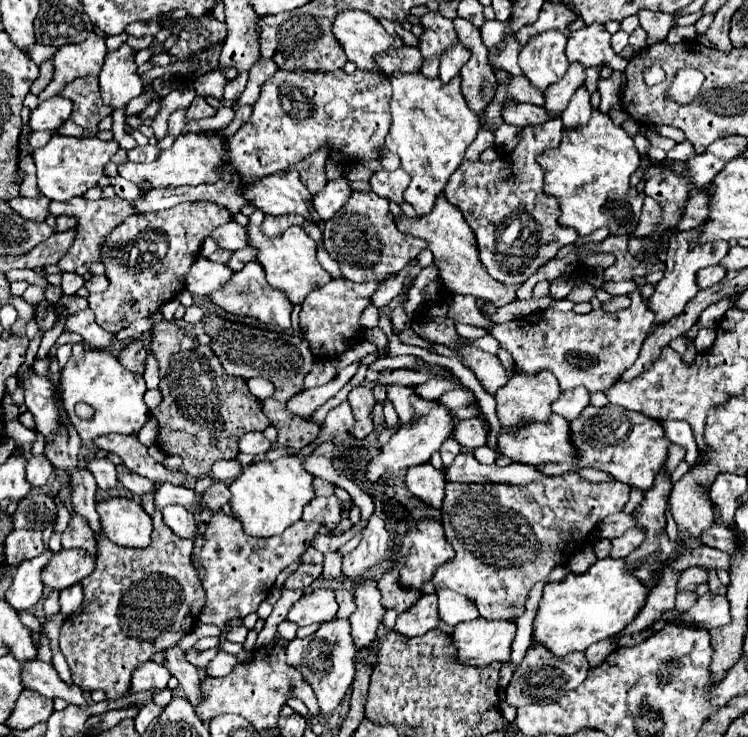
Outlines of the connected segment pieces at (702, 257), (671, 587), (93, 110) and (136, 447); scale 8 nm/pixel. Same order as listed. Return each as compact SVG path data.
M698 228L696 230L690 230L690 232L676 232L674 236L670 236L668 240L668 248L666 248L666 272L664 272L664 278L654 286L654 294L650 296L648 300L648 308L654 310L656 314L656 320L654 320L654 326L658 324L666 324L670 318L682 314L684 306L698 294L698 286L696 286L696 274L700 268L706 268L706 266L714 266L718 264L726 250L728 248L718 248L714 244L704 244L704 246L696 246L694 250L688 250L688 238L694 238L698 236Z
M664 568L662 578L658 582L658 586L654 586L654 590L650 592L642 612L628 624L628 628L624 632L620 632L618 636L624 634L632 634L632 632L640 632L644 628L648 628L652 622L660 620L664 610L674 608L674 598L676 598L676 582L680 578L680 572L674 572L672 568Z
M84 76L82 80L70 82L70 88L62 90L62 96L72 100L72 112L80 112L78 126L92 132L92 136L96 136L100 120L112 114L112 108L104 106L102 98L98 96L98 76Z
M110 434L110 436L98 436L92 440L92 444L100 450L112 452L122 458L124 466L128 470L146 476L148 480L162 480L162 482L172 482L176 486L184 484L184 474L182 472L170 472L162 464L154 462L148 456L148 448L138 442L136 436L124 436L124 434Z

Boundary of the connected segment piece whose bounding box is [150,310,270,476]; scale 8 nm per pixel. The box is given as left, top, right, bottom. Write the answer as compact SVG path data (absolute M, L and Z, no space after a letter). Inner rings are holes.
M162 310L154 312L154 316L150 316L150 318L154 320L150 350L160 366L160 386L158 388L164 396L160 406L152 410L154 418L158 420L158 428L160 428L158 446L166 454L180 454L184 460L184 464L182 464L184 472L188 472L192 476L208 476L214 462L232 460L238 456L238 452L240 452L238 440L242 434L256 432L256 430L262 432L270 426L270 422L262 412L262 402L254 394L250 394L246 380L228 376L226 370L222 368L222 362L218 360L218 356L212 352L210 346L200 346L194 336L190 336L186 330L178 328L174 322L166 320Z

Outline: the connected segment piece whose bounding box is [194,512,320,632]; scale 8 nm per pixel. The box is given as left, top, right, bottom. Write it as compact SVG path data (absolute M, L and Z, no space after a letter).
M224 512L214 514L206 532L202 534L204 544L200 552L194 554L194 568L206 592L206 604L202 606L198 620L218 626L224 632L230 620L246 618L248 614L256 612L274 586L276 576L298 560L298 556L310 546L310 540L318 528L320 526L314 522L298 520L298 524L292 524L278 536L252 538L244 534L242 524L234 516L226 516Z

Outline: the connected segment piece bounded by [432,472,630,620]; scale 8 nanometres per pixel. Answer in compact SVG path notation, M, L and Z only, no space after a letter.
M576 472L542 478L534 484L446 484L442 502L442 526L448 542L454 548L454 560L438 566L432 584L468 596L482 618L486 620L518 620L524 612L524 602L530 588L544 580L554 566L566 564L576 546L586 544L590 532L606 516L622 512L628 502L630 486L620 482L590 482Z

